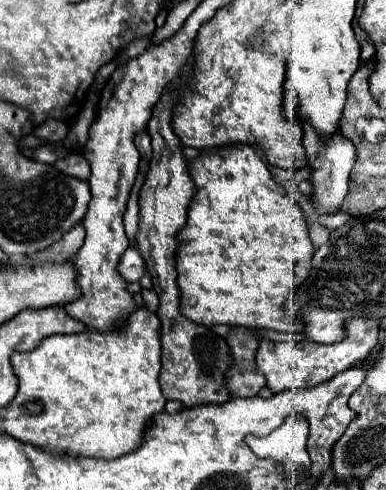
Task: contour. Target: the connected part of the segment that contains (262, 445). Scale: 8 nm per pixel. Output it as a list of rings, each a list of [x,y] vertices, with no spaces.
[[[291,414],[275,432],[257,438],[247,436],[245,442],[259,458],[275,458],[287,472],[301,472],[311,468],[307,452],[309,424],[301,414]]]

